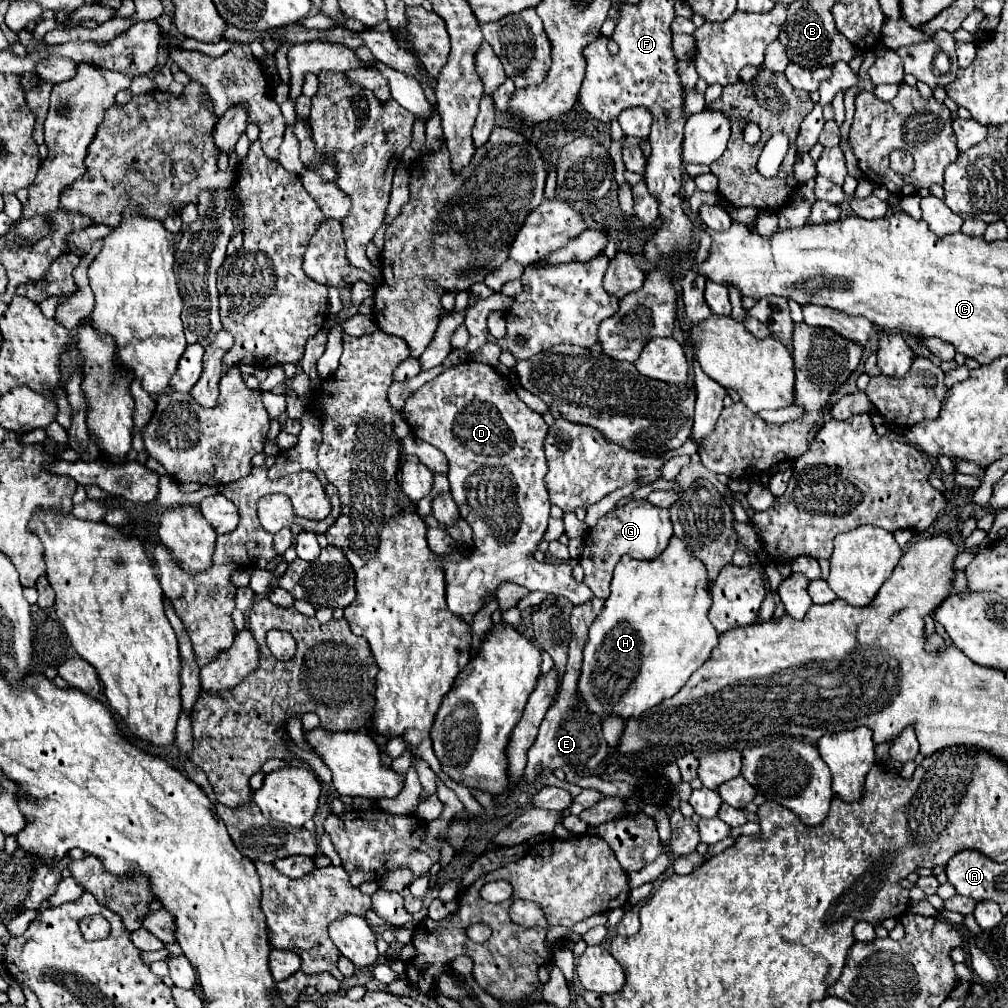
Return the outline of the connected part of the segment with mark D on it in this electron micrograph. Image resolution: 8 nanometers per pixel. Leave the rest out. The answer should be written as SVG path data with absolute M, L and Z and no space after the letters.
M465 361L461 365L445 369L435 379L417 389L403 407L411 433L425 443L431 443L445 453L449 463L451 495L459 507L461 517L473 527L473 551L463 561L451 561L447 555L439 557L445 573L445 599L453 615L469 617L483 607L483 599L497 591L505 581L519 583L529 591L545 591L549 595L563 595L575 605L591 599L593 593L585 583L577 583L571 575L569 563L539 563L533 553L537 551L549 521L549 493L545 487L547 463L543 453L543 439L547 437L547 423L539 413L529 409L513 391L509 379L499 375L491 365Z

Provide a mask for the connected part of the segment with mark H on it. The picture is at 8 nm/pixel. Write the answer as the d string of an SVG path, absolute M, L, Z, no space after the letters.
M671 539L667 549L651 561L637 561L625 555L615 567L611 595L589 627L589 639L583 647L583 667L577 695L587 705L589 713L595 713L601 721L607 715L617 715L627 721L641 717L663 699L673 697L687 683L687 679L711 657L711 651L719 641L715 627L707 619L709 607L711 595L707 569L679 539Z

